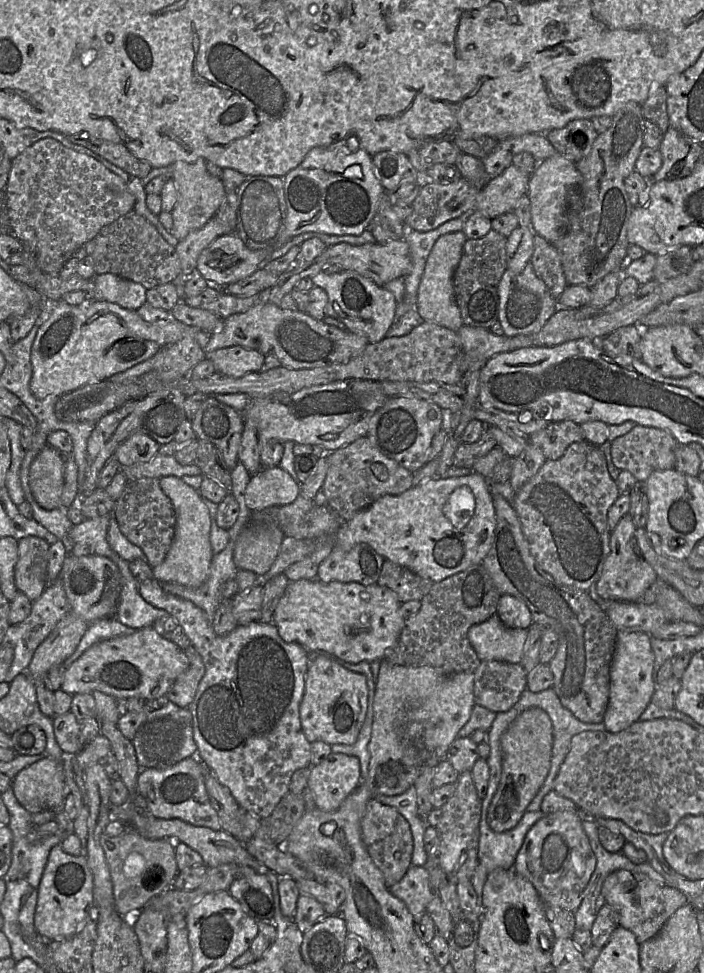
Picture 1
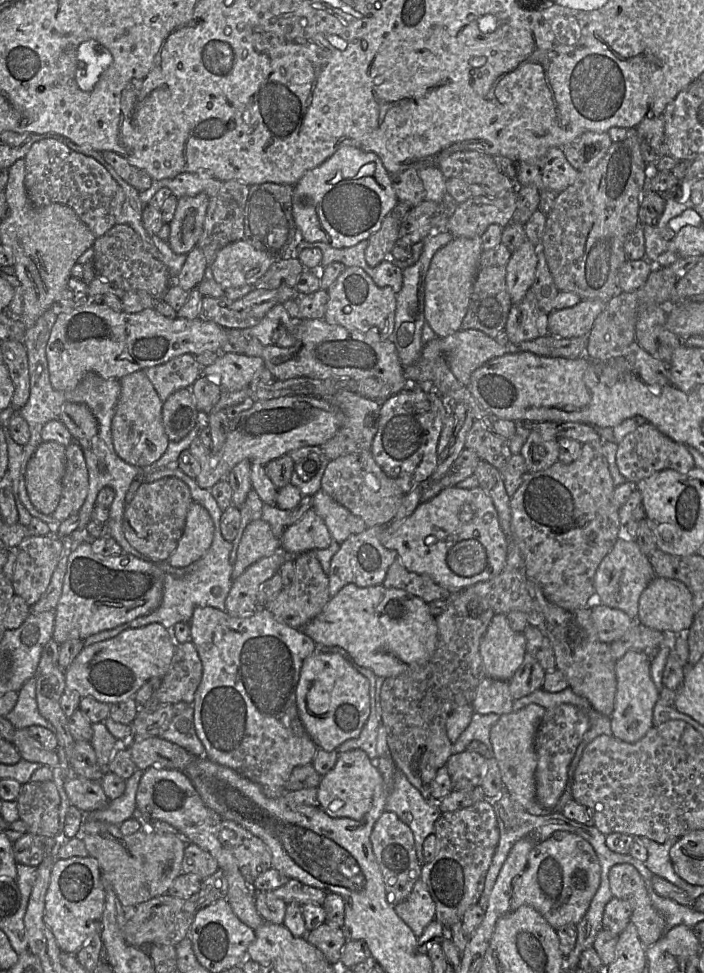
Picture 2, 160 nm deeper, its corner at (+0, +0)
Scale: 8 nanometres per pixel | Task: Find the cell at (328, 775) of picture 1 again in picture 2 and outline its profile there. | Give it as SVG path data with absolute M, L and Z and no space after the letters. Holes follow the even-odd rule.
M361 749L338 753L335 766L321 777L317 786L319 807L330 817L362 819L372 805L375 789L382 783L382 776L374 762Z

